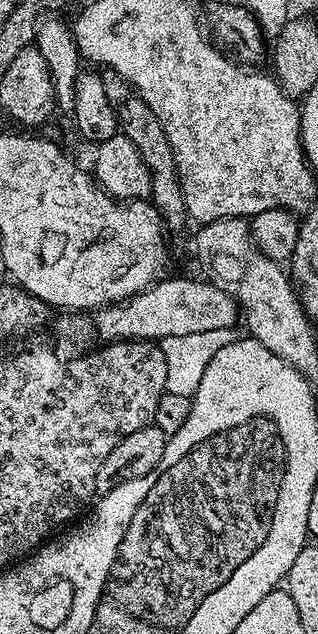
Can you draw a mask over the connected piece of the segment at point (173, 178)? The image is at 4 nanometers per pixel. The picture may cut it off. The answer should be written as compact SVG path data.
M106 74L104 81L105 88L107 89L107 97L111 97L111 105L117 114L120 134L126 135L135 145L135 149L139 149L141 162L147 165L147 169L151 173L151 202L153 206L161 214L161 218L164 219L165 226L170 232L183 230L185 223L187 224L183 189L177 176L177 166L175 165L175 157L171 153L171 145L167 141L167 133L163 133L163 125L159 125L159 117L155 117L155 113L151 113L147 101L141 99L141 96L133 90L132 86L122 75Z

